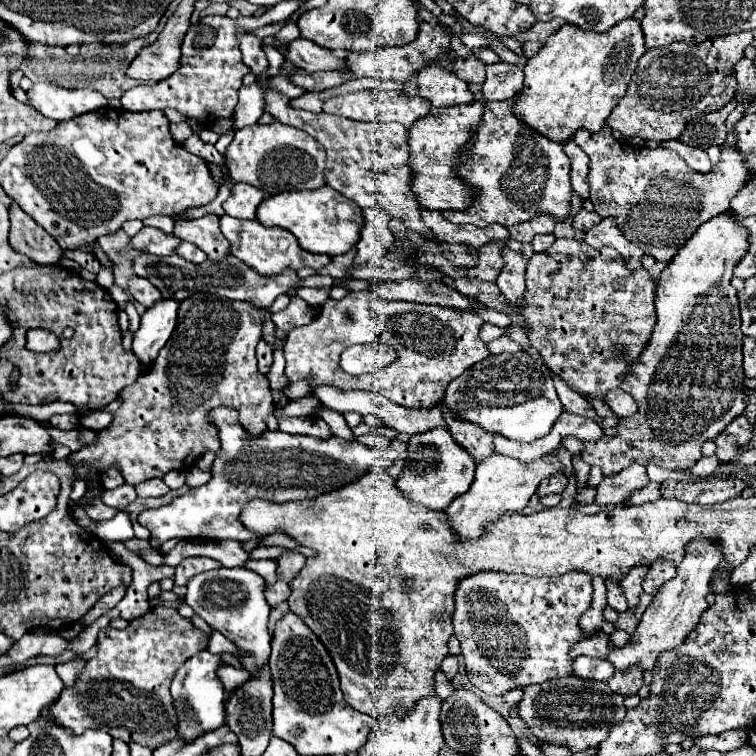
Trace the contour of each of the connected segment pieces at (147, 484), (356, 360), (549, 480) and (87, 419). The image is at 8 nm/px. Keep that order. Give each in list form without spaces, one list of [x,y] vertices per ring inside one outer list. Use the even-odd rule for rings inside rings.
[[[148,479],[140,485],[136,485],[136,493],[140,497],[162,497],[166,495],[170,489],[166,487],[166,483],[162,479]]]
[[[384,343],[354,345],[344,351],[340,365],[352,375],[362,375],[362,373],[372,373],[390,365],[396,357],[398,357],[396,351]]]
[[[558,471],[556,475],[550,475],[550,477],[546,477],[542,483],[540,483],[540,487],[538,487],[538,495],[540,497],[544,497],[544,495],[548,495],[548,493],[560,493],[564,487],[566,487],[566,483],[568,483],[568,479],[566,479],[566,475],[562,473],[562,471]]]
[[[98,410],[89,412],[79,418],[84,427],[92,429],[92,431],[102,431],[102,429],[106,429],[114,421],[114,413]]]

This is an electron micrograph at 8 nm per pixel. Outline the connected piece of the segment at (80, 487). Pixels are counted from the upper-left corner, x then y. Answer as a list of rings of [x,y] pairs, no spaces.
[[[74,474],[70,499],[74,503],[77,503],[77,501],[79,501],[84,496],[86,491],[87,491],[86,482]]]

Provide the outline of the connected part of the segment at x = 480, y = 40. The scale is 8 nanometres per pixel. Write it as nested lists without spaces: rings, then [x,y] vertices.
[[[464,33],[460,39],[462,39],[464,45],[470,47],[470,49],[476,49],[476,47],[490,47],[490,41],[488,41],[484,35],[478,35],[478,33]]]

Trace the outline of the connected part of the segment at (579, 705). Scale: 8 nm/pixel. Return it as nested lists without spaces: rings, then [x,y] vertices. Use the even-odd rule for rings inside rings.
[[[574,675],[562,679],[550,679],[540,685],[524,689],[524,697],[518,703],[520,719],[530,727],[534,737],[542,743],[564,745],[572,753],[598,747],[626,715],[624,697],[616,695],[608,683],[588,681]]]

